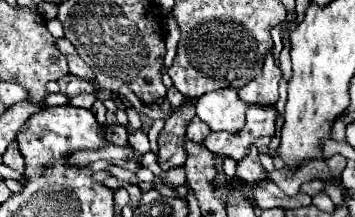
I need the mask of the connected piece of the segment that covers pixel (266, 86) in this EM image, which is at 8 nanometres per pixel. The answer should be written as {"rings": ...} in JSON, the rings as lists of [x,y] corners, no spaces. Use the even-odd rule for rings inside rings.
{"rings":[[[268,53],[264,61],[262,75],[244,85],[244,89],[238,91],[240,99],[244,99],[248,105],[262,105],[262,103],[272,103],[276,105],[278,101],[278,81],[280,81],[280,69],[274,63],[272,53]]]}

